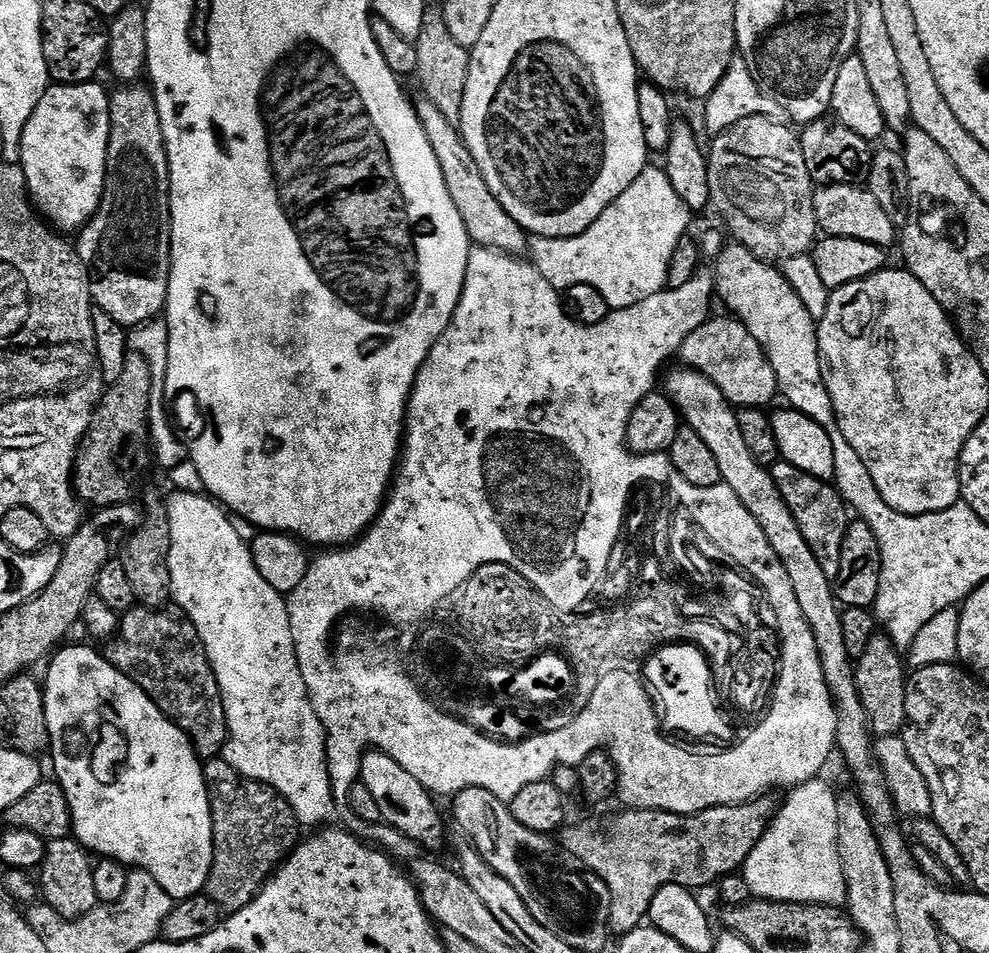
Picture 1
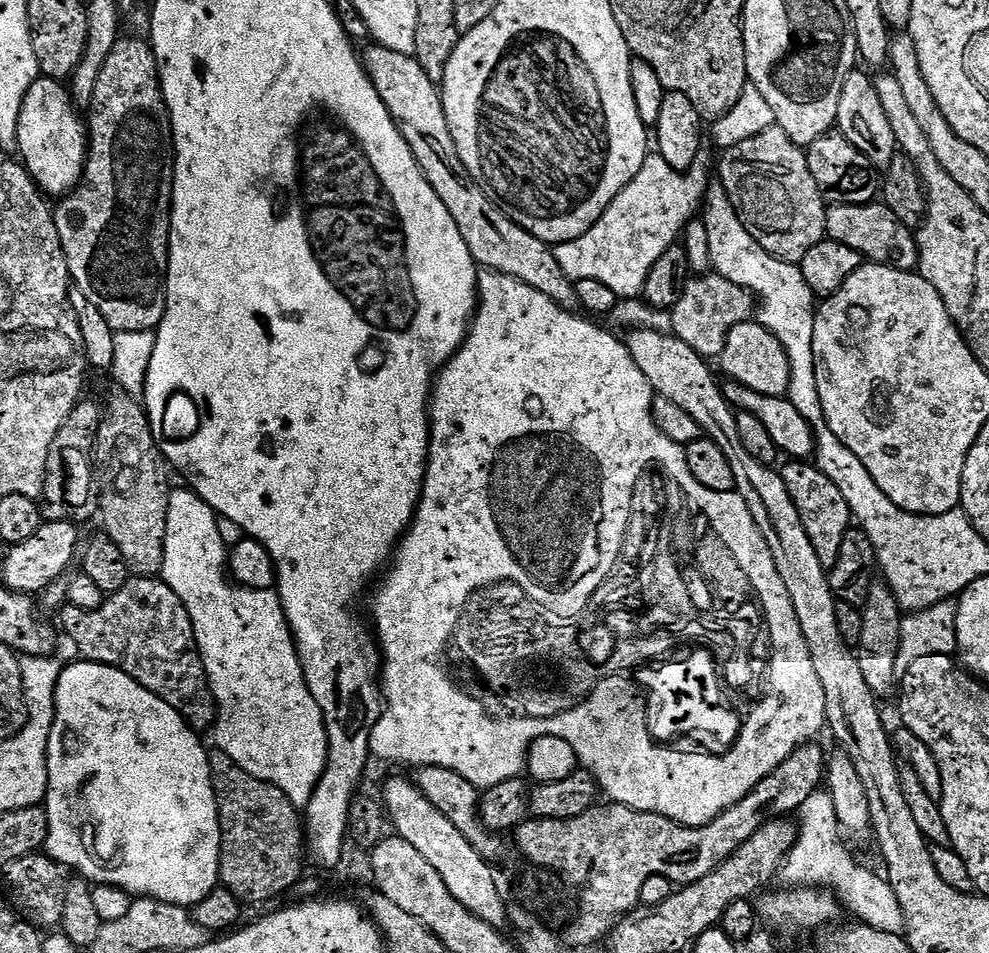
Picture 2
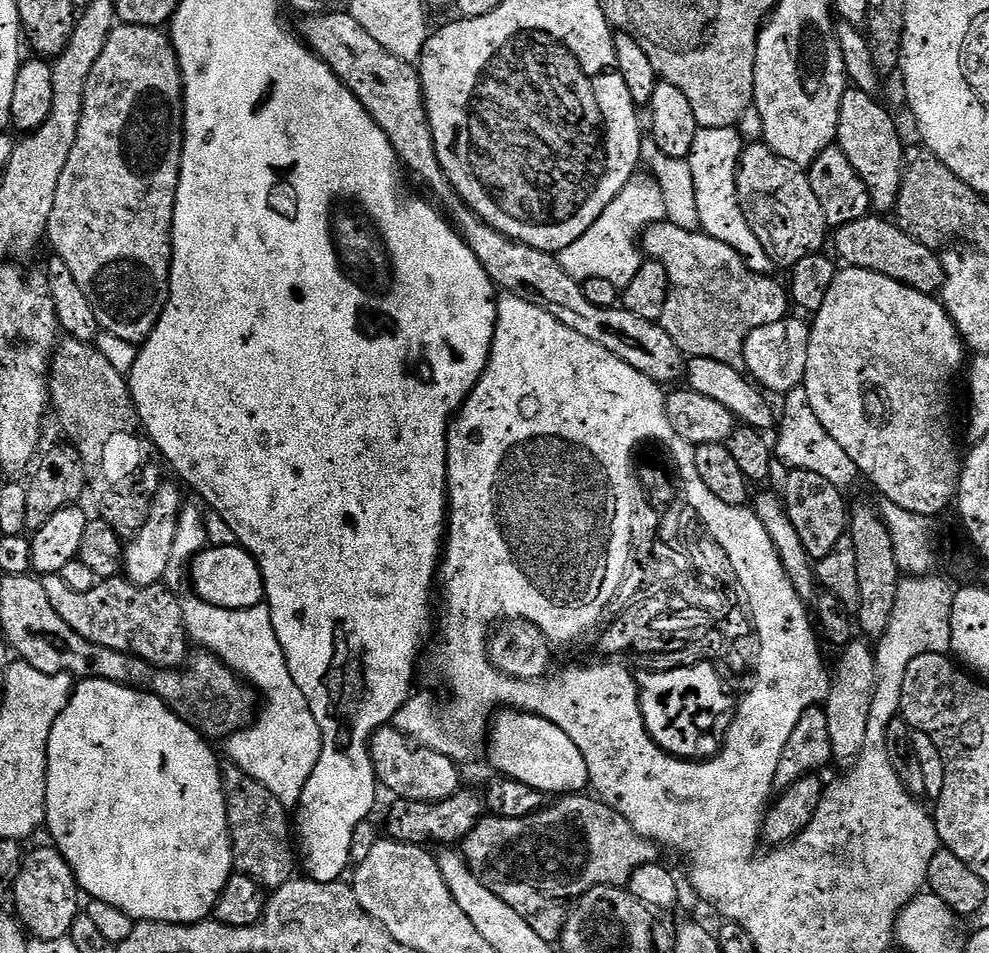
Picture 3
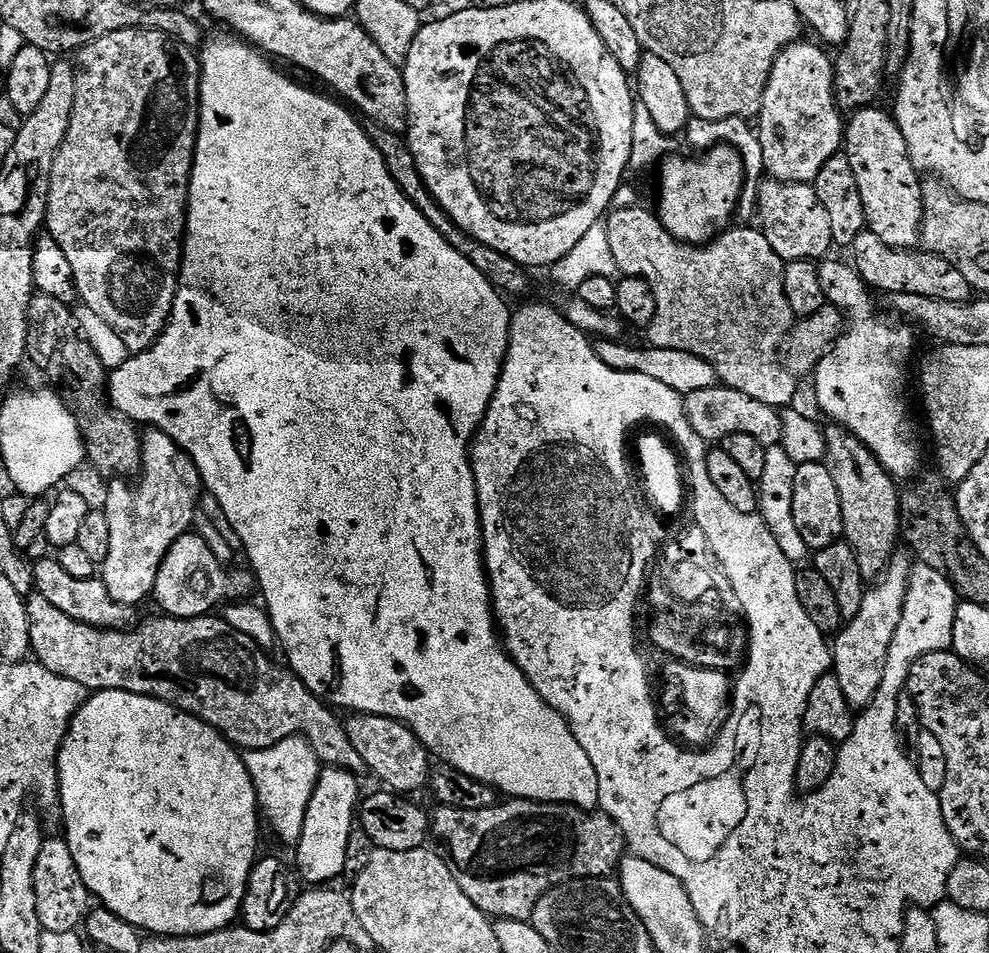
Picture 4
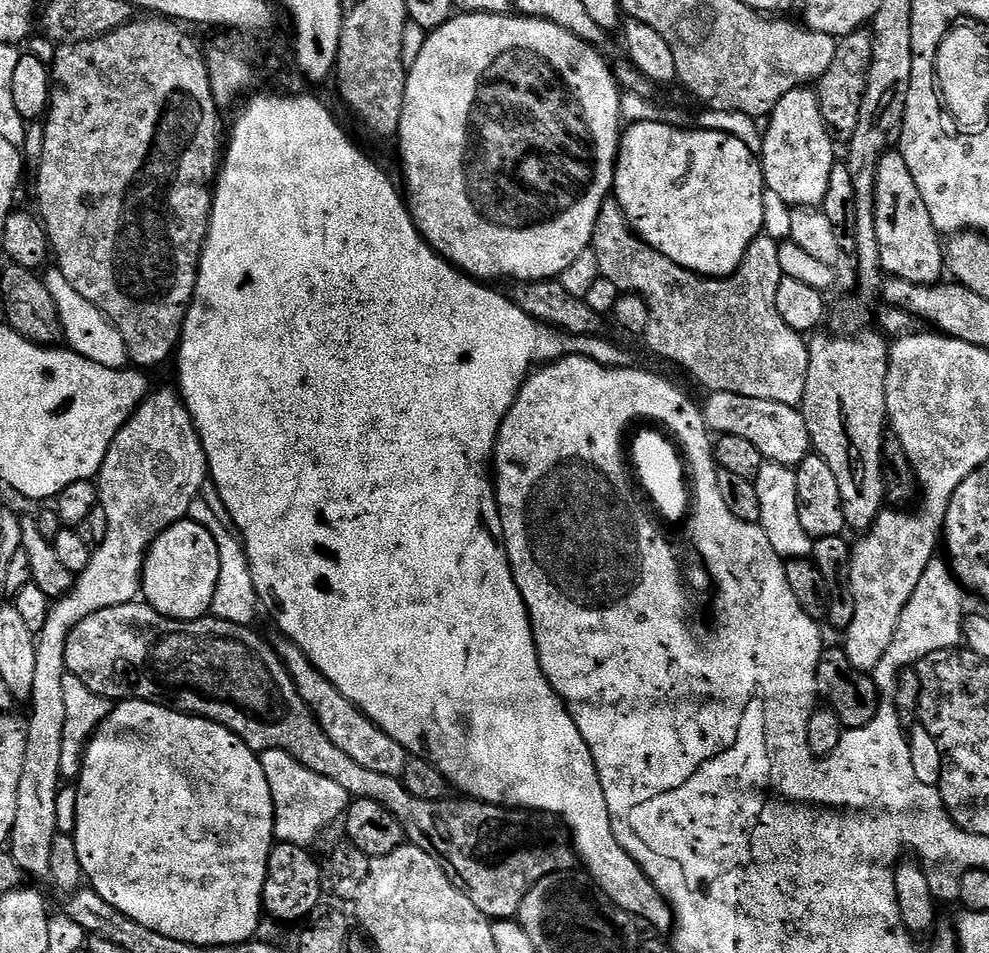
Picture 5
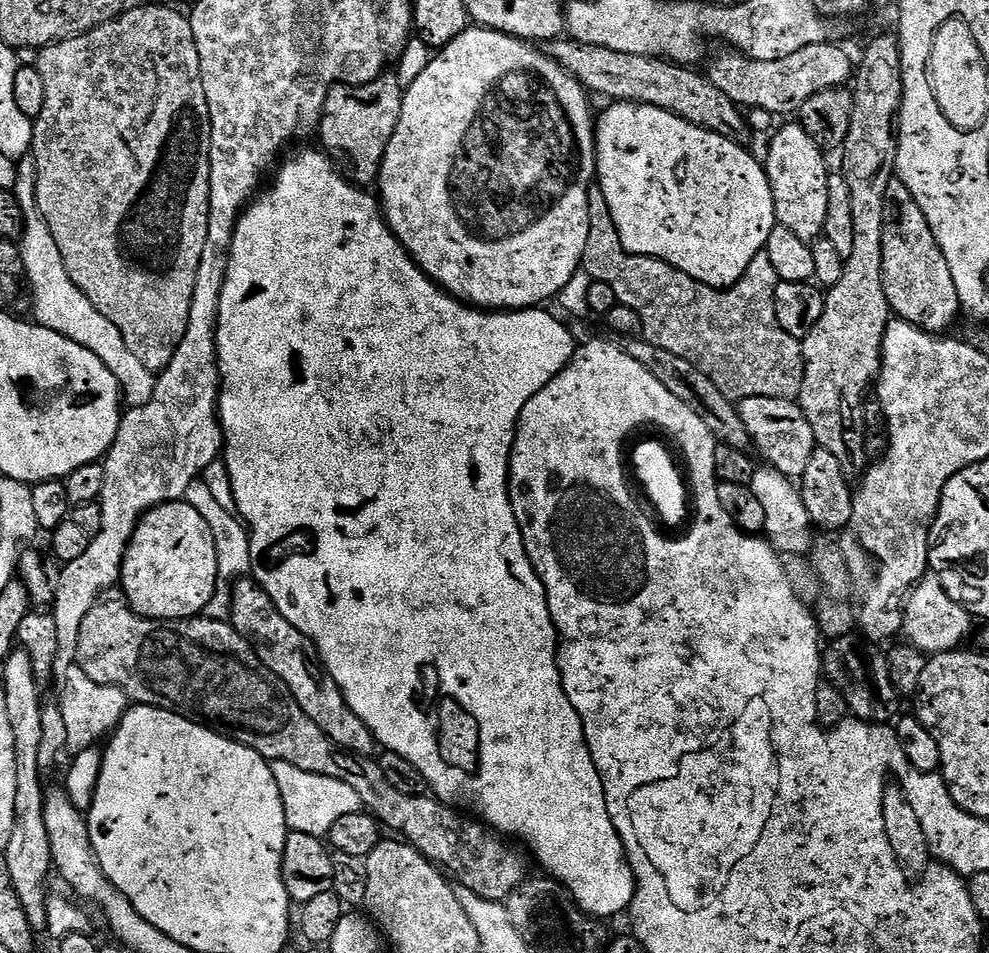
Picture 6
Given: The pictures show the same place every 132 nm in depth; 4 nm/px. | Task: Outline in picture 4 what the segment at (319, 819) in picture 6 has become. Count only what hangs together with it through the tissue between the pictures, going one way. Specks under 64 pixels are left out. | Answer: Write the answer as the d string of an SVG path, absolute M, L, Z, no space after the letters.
M291 736L269 748L258 748L244 756L250 778L254 782L256 799L263 819L272 832L288 846L295 846L302 838L302 826L306 822L306 810L310 798L318 787L316 768L318 761L314 750L301 736Z

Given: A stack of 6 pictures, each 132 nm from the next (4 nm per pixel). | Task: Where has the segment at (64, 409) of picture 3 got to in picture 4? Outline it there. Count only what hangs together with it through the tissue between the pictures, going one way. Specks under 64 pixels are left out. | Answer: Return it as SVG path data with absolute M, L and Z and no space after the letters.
M33 295L28 311L27 359L52 383L49 385L63 390L64 403L80 424L87 463L107 478L135 477L140 471L141 429L110 406L106 399L109 373L81 332L69 305L49 296Z

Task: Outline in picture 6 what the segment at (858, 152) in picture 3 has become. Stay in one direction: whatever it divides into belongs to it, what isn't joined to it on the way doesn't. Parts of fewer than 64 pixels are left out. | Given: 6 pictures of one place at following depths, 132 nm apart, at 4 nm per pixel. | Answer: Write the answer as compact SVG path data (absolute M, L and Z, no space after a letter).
M894 178L890 186L886 186L886 214L884 215L884 233L882 234L882 278L886 290L886 302L893 317L910 322L923 332L944 334L948 327L961 315L958 302L958 289L954 287L954 277L950 275L950 266L946 266L946 258L934 238L934 230L930 230L930 222L926 222L926 214L922 214L922 206L906 190L899 178Z

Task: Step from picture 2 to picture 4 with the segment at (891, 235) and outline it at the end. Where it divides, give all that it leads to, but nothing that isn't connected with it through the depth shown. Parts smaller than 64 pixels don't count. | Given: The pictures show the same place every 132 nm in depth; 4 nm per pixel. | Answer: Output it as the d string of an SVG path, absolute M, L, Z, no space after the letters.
M866 230L858 234L858 238L854 238L850 255L857 274L869 289L877 293L889 292L889 297L892 298L921 296L954 304L967 304L973 299L970 282L966 282L966 278L962 278L962 274L958 274L958 270L954 270L954 266L950 266L946 258L938 258L933 252L891 248L886 246L886 242L882 242L882 238L878 238L878 234Z

